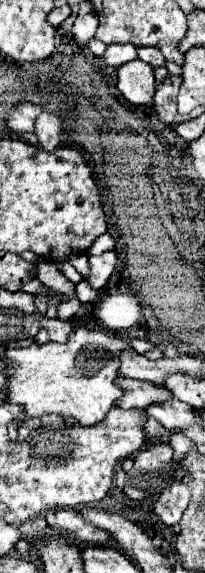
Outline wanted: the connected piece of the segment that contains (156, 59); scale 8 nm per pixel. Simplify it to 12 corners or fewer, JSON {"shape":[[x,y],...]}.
{"shape":[[139,48],[139,58],[153,68],[167,64],[157,48]]}

